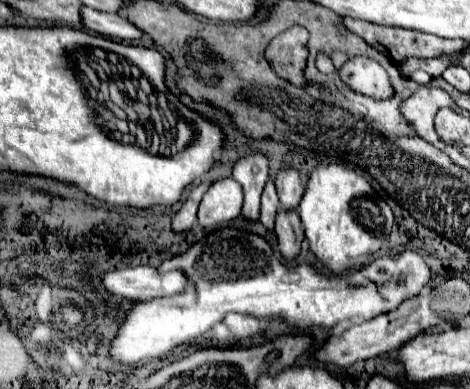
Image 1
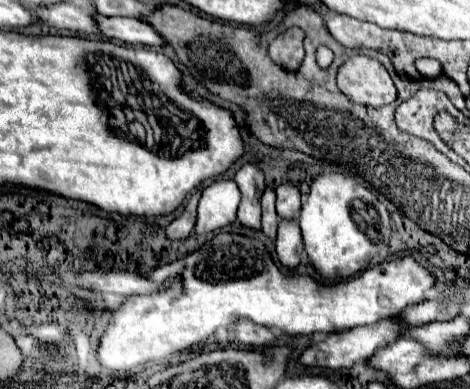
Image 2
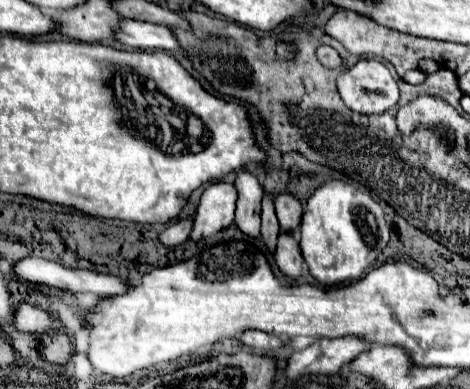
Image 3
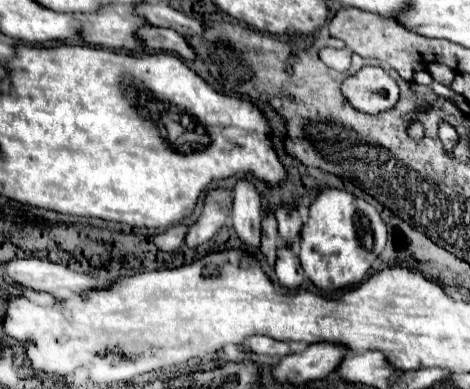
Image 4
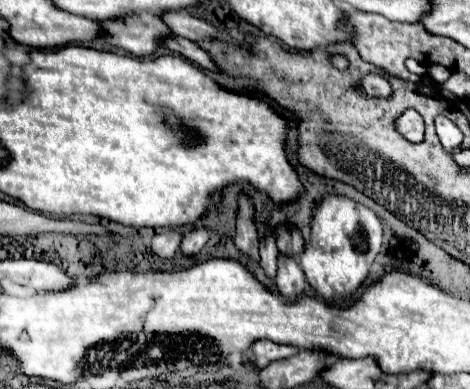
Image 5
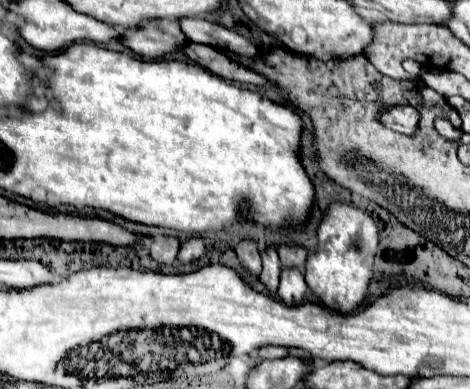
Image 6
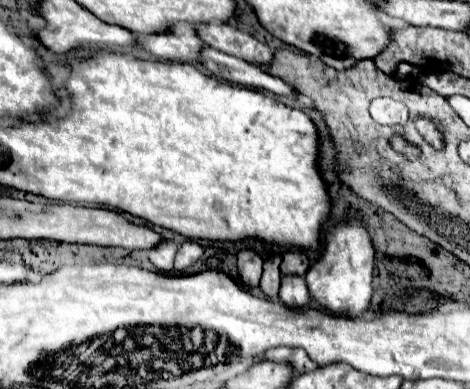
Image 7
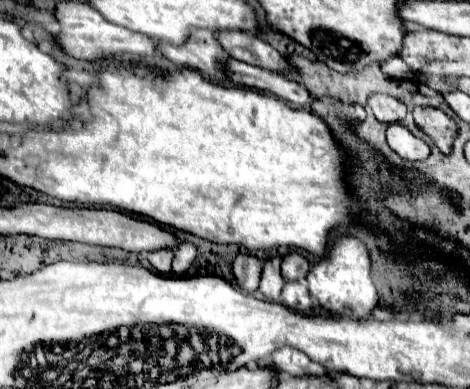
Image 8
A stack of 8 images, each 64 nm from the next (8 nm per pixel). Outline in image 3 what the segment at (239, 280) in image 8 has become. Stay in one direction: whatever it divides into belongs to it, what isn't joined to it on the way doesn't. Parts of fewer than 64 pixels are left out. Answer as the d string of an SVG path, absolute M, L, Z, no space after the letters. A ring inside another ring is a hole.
M240 172L234 186L238 190L234 224L238 226L242 234L246 234L252 240L258 240L260 238L260 202L264 196L262 186L248 172Z

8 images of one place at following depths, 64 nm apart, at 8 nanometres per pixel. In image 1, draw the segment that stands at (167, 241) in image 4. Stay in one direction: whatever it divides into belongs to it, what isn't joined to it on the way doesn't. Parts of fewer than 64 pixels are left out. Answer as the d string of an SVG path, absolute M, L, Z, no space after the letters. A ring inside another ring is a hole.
M208 182L196 186L190 194L188 200L182 204L182 208L172 216L172 230L174 232L188 232L194 224L196 224L196 212L198 212L198 204L204 196L204 192L208 190Z

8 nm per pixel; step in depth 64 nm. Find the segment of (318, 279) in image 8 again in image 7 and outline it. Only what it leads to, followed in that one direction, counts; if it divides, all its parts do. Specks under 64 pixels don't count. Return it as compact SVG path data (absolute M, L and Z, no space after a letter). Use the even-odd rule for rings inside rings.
M352 220L336 224L324 238L324 252L306 272L306 284L312 298L334 314L358 316L370 308L372 300L372 268L374 268L374 246L364 222Z

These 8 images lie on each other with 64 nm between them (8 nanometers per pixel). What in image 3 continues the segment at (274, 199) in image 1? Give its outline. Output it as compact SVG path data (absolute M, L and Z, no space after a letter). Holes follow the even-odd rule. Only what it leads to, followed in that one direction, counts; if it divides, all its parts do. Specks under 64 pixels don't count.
M264 196L262 200L262 242L270 252L276 250L276 240L280 234L280 226L274 214L274 202L272 196Z

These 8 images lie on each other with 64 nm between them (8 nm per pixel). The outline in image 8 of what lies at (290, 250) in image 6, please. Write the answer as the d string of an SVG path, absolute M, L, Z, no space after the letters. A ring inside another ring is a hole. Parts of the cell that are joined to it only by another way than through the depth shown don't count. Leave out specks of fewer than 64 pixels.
M292 252L282 260L282 276L284 276L284 280L304 278L308 274L308 270L310 270L310 262L298 252Z

